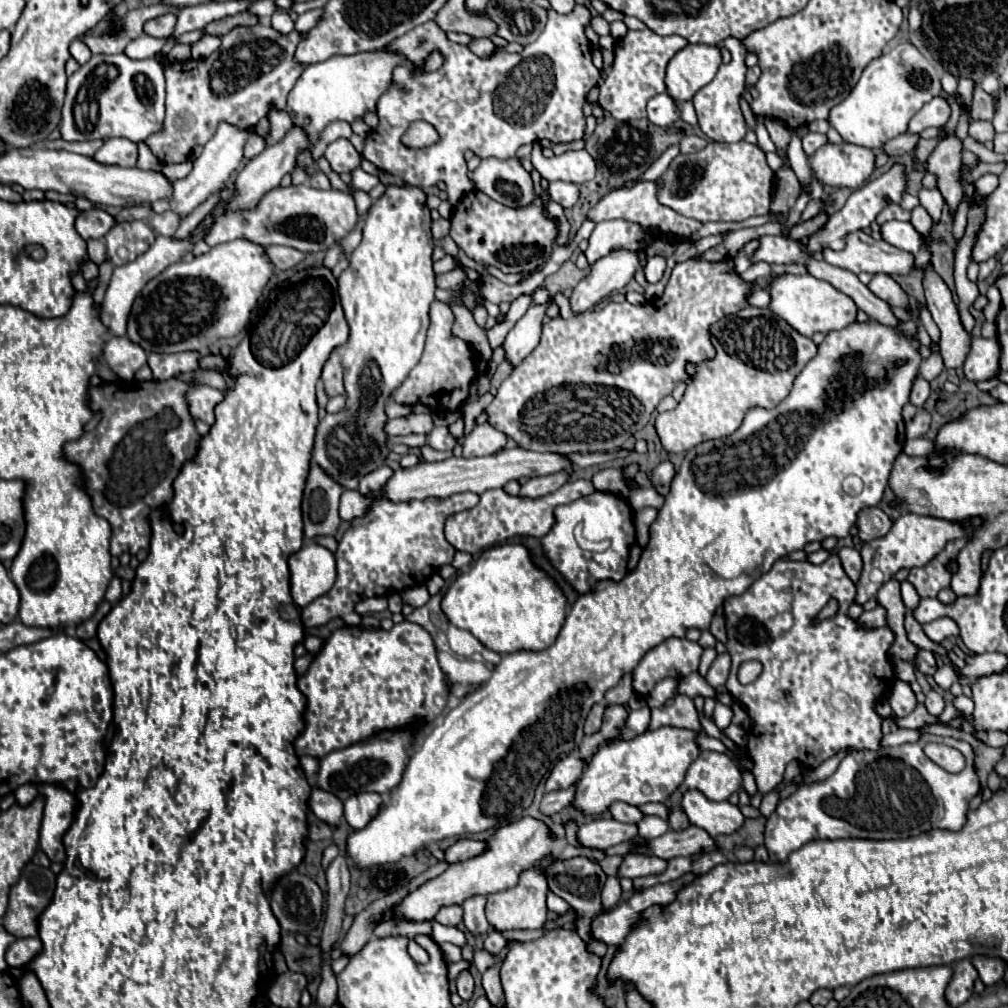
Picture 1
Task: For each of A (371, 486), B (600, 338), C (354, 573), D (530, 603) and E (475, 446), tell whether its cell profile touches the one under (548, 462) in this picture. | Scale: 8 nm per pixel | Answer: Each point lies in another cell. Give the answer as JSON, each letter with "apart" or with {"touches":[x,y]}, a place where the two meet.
{"A":{"touches":[385,483]},"B":{"touches":[538,451]},"C":{"touches":[429,497]},"D":"apart","E":{"touches":[483,455]}}

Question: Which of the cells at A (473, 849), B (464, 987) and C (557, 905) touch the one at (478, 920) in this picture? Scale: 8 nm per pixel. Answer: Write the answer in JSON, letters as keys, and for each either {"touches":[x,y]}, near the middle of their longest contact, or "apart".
{"A":"apart","B":"apart","C":"apart"}

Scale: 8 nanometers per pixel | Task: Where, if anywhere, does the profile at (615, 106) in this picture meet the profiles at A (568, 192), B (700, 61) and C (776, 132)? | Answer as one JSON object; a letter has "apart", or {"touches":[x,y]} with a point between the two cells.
{"A":"apart","B":{"touches":[666,67]},"C":"apart"}

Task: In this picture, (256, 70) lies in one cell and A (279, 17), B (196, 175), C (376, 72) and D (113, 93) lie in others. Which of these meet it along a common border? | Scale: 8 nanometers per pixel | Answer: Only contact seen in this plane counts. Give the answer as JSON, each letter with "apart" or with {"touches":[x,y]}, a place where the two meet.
{"A":{"touches":[278,31]},"B":{"touches":[228,124]},"C":{"touches":[292,88]},"D":{"touches":[165,108]}}

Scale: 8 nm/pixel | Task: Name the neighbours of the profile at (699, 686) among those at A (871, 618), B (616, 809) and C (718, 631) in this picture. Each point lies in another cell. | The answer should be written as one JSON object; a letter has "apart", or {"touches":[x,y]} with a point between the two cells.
{"A":"apart","B":"apart","C":"apart"}

